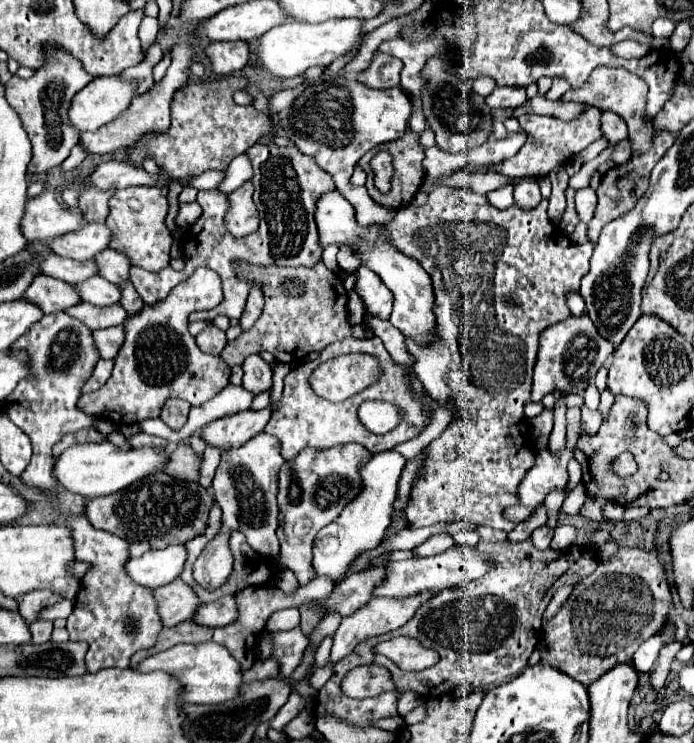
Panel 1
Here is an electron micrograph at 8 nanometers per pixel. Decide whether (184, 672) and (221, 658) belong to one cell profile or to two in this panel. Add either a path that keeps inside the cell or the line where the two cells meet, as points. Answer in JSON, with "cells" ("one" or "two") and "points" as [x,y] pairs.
{"cells":"one","points":[[188,674],[207,661]]}

